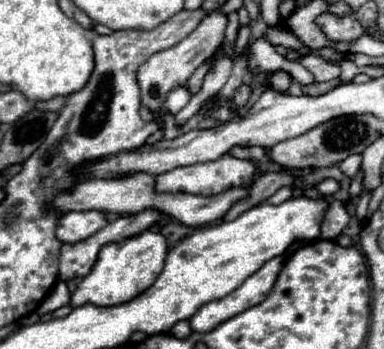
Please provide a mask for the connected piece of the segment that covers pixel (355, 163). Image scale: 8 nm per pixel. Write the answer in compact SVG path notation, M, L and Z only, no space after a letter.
M359 153L349 155L347 159L339 161L337 165L339 165L339 169L341 169L341 171L343 171L347 177L353 177L353 175L359 171L359 167L361 167L361 155L359 155Z

